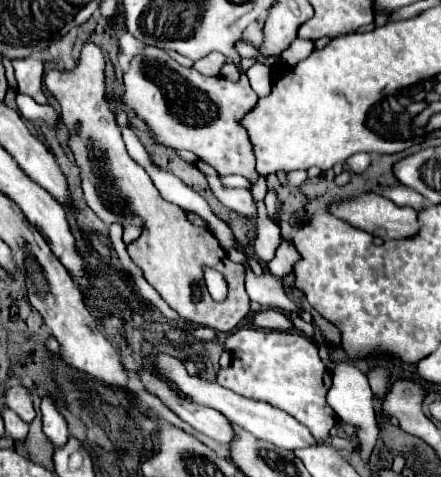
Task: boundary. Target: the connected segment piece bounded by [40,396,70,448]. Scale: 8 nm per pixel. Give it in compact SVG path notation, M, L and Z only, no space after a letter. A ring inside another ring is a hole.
M48 396L42 400L40 408L42 408L42 432L52 442L54 448L62 448L70 438L66 420L62 418L62 414L56 410L52 398L48 398Z

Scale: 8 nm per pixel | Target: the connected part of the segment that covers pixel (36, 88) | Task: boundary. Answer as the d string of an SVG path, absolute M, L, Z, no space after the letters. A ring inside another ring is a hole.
M28 56L22 60L12 62L16 70L16 80L18 80L18 90L22 94L32 96L40 104L48 104L48 98L42 92L42 60L36 56Z

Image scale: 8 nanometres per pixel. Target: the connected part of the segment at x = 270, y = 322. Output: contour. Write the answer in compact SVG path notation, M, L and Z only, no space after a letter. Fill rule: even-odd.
M262 308L252 314L252 324L256 328L268 328L268 330L290 330L292 322L274 308Z

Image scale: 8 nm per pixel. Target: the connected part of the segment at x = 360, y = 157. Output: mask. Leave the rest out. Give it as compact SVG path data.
M356 154L356 156L352 156L352 158L348 160L348 166L350 166L356 174L362 174L362 172L368 170L370 158L364 158L364 154Z

